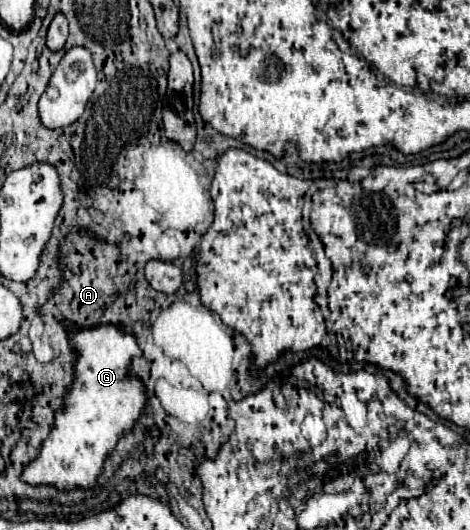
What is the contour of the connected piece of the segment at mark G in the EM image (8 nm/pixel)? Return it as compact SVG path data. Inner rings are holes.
M99 325L83 331L69 331L79 359L75 365L75 381L67 393L65 409L57 411L55 427L47 441L41 445L41 453L29 469L21 475L31 485L55 485L59 489L95 487L97 477L103 471L103 461L117 445L121 433L135 425L135 419L145 405L145 387L137 377L127 373L129 361L141 355L135 337L123 333L115 325Z

